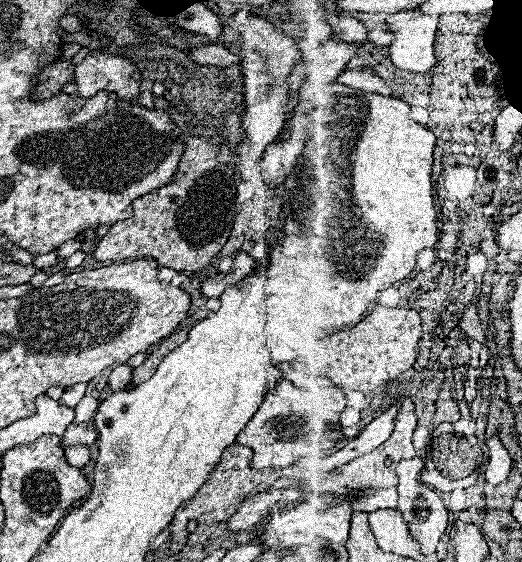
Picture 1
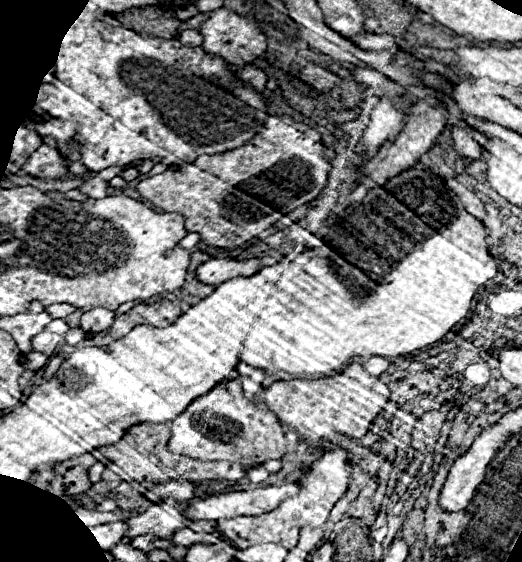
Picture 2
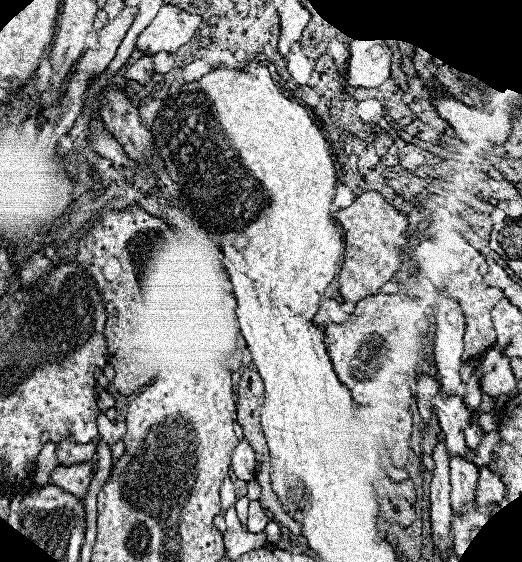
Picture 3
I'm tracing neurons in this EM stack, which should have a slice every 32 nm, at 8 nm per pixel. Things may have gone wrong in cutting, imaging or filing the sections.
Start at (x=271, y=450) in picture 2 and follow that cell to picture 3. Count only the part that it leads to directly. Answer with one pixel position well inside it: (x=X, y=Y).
(x=366, y=348)

